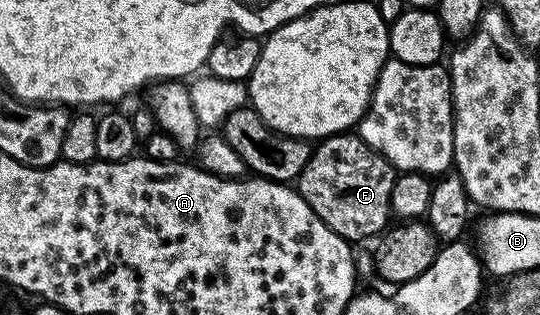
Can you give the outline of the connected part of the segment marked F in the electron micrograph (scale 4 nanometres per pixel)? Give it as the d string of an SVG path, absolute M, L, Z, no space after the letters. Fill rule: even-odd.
M346 135L343 137L321 138L313 146L310 162L304 167L304 171L300 171L296 188L298 194L308 203L308 207L312 207L312 211L316 211L316 215L320 215L320 219L328 228L336 231L336 235L340 235L346 241L357 243L357 241L366 241L369 237L375 236L374 238L377 238L387 228L388 222L386 220L391 220L392 217L390 200L392 199L392 187L394 186L396 170L371 145L366 144L361 139L351 137ZM342 145L346 149L350 149L350 162L343 169Z

